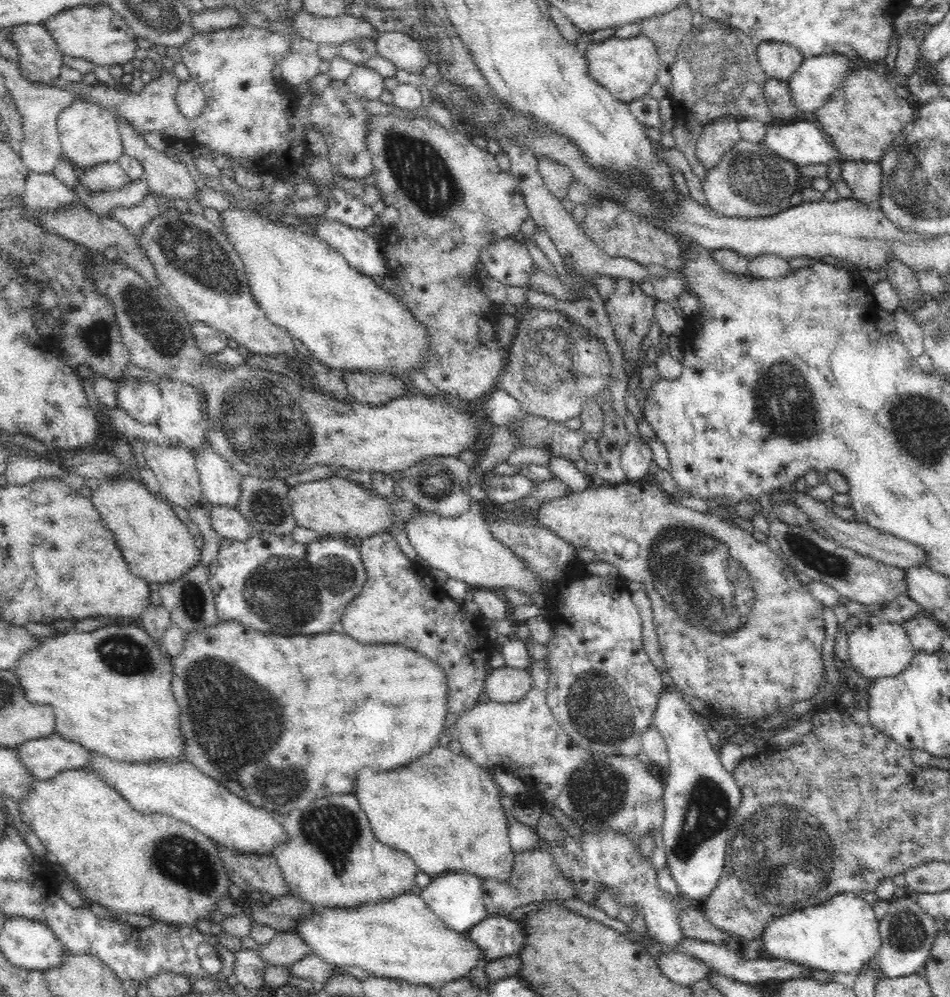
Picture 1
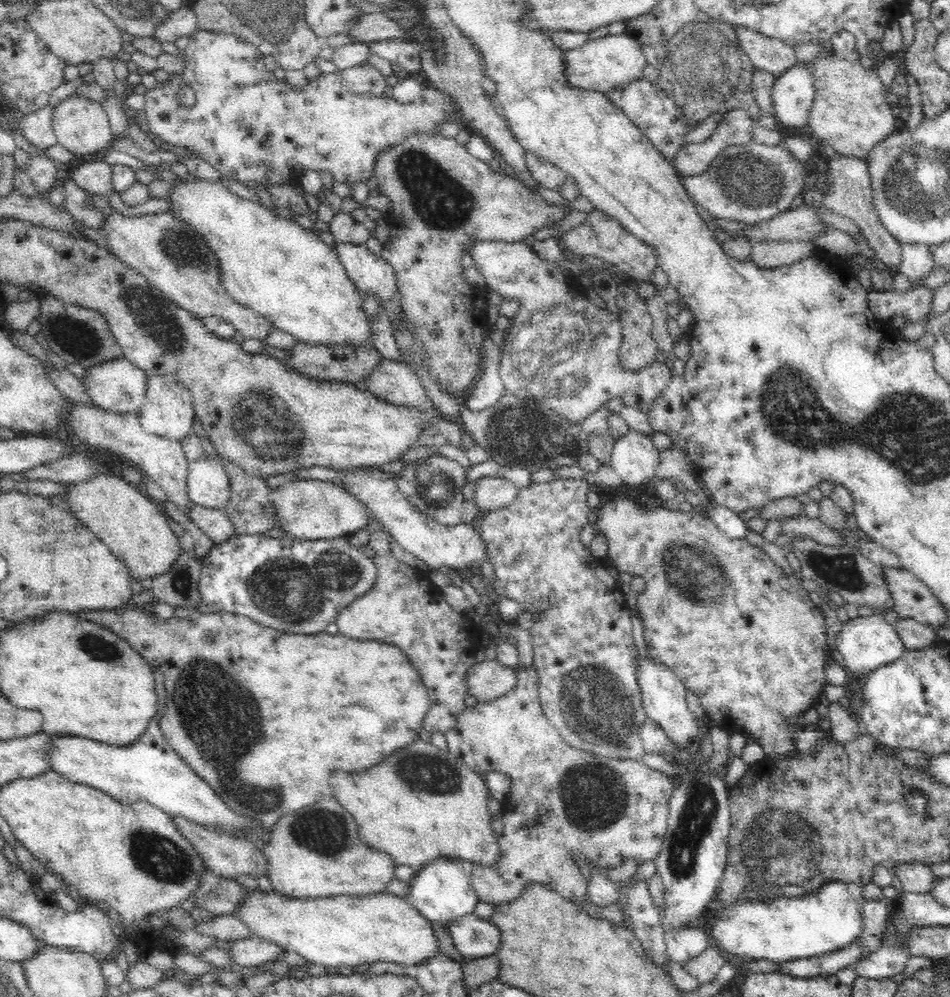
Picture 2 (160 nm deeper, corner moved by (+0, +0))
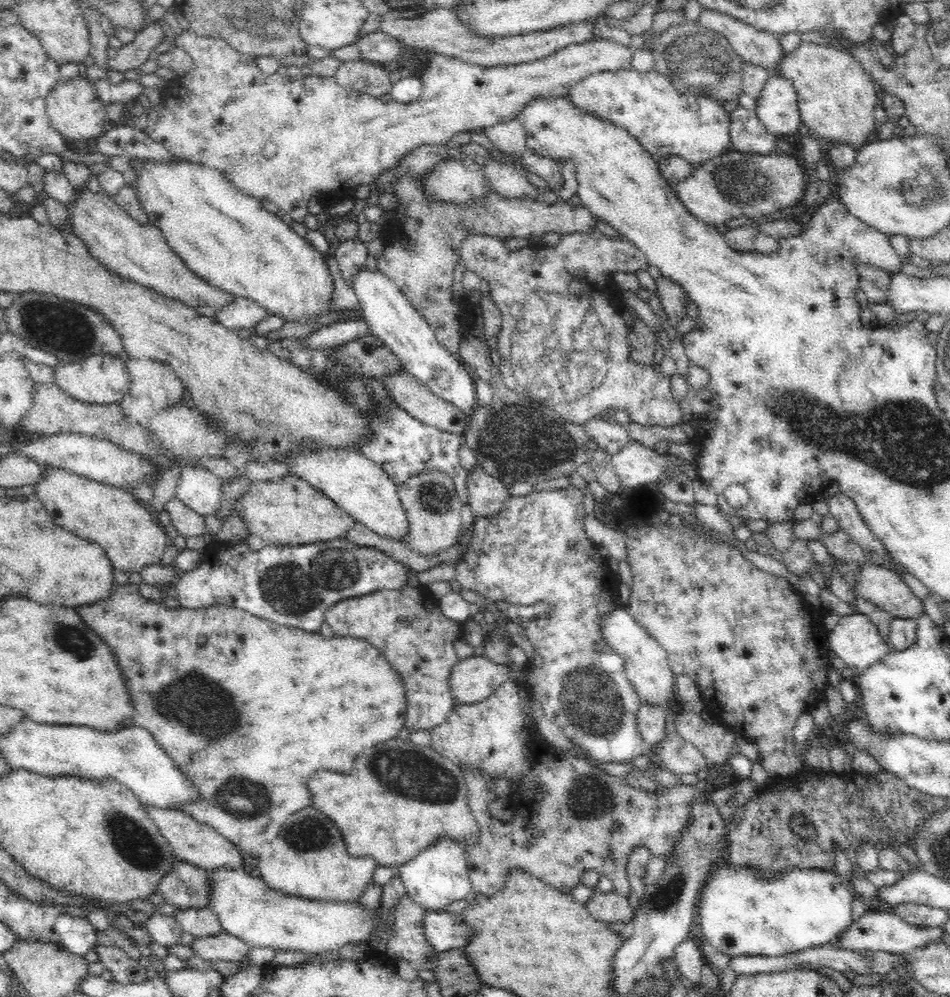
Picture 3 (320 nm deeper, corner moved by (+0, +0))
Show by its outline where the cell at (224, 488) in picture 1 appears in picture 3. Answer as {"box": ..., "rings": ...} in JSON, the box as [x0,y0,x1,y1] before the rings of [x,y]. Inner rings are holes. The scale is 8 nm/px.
{"box":[175,464,222,516],"rings":[[[186,464],[181,470],[175,497],[200,516],[212,516],[220,508],[222,480],[207,468]]]}

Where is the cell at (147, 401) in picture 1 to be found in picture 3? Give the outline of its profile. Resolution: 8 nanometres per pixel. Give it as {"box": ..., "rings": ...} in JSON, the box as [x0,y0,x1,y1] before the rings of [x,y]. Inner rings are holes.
{"box":[53,353,131,405],"rings":[[[100,353],[75,363],[58,361],[53,370],[54,384],[83,403],[111,405],[123,402],[124,398],[130,395],[131,375],[127,369],[127,361],[118,356]]]}

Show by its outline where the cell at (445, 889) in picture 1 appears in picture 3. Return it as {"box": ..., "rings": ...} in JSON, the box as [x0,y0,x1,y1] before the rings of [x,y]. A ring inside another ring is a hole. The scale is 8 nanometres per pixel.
{"box":[397,838,474,913],"rings":[[[440,838],[436,844],[420,852],[410,862],[399,866],[397,872],[407,894],[412,897],[413,902],[420,904],[425,912],[441,913],[448,904],[467,898],[474,891],[469,880],[464,846],[448,838]]]}

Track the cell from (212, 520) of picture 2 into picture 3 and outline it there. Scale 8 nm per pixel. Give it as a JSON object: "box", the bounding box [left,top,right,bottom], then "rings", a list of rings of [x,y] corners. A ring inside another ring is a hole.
{"box":[163,497,206,540],"rings":[[[176,497],[169,500],[163,510],[168,512],[168,516],[170,516],[174,528],[176,528],[177,532],[182,534],[184,538],[192,538],[192,540],[195,540],[206,532],[204,516],[200,516],[191,508],[188,508]]]}

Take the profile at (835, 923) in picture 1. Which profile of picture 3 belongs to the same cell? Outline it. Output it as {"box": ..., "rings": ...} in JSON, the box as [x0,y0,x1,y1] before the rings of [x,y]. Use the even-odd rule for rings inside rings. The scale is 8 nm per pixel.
{"box":[697,857,853,957],"rings":[[[726,857],[723,867],[716,867],[715,874],[710,875],[706,886],[702,888],[697,916],[697,933],[718,952],[728,957],[765,956],[780,957],[804,952],[815,947],[826,946],[836,940],[837,935],[852,924],[853,890],[849,883],[838,878],[836,872],[790,868],[778,878],[761,878],[751,868],[733,870]]]}

